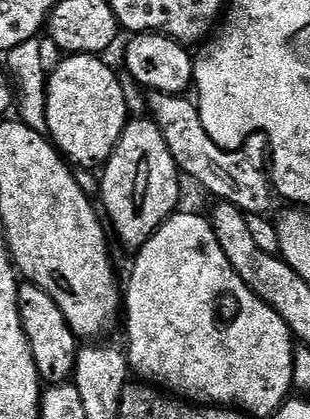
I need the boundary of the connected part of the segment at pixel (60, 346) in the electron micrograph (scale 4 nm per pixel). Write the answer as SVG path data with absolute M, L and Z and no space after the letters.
M20 282L19 316L40 380L47 385L72 382L81 343L76 339L73 329L69 329L65 313L57 309L57 301L53 301L53 297L49 297L49 293L45 293L45 289L41 289L35 283Z

